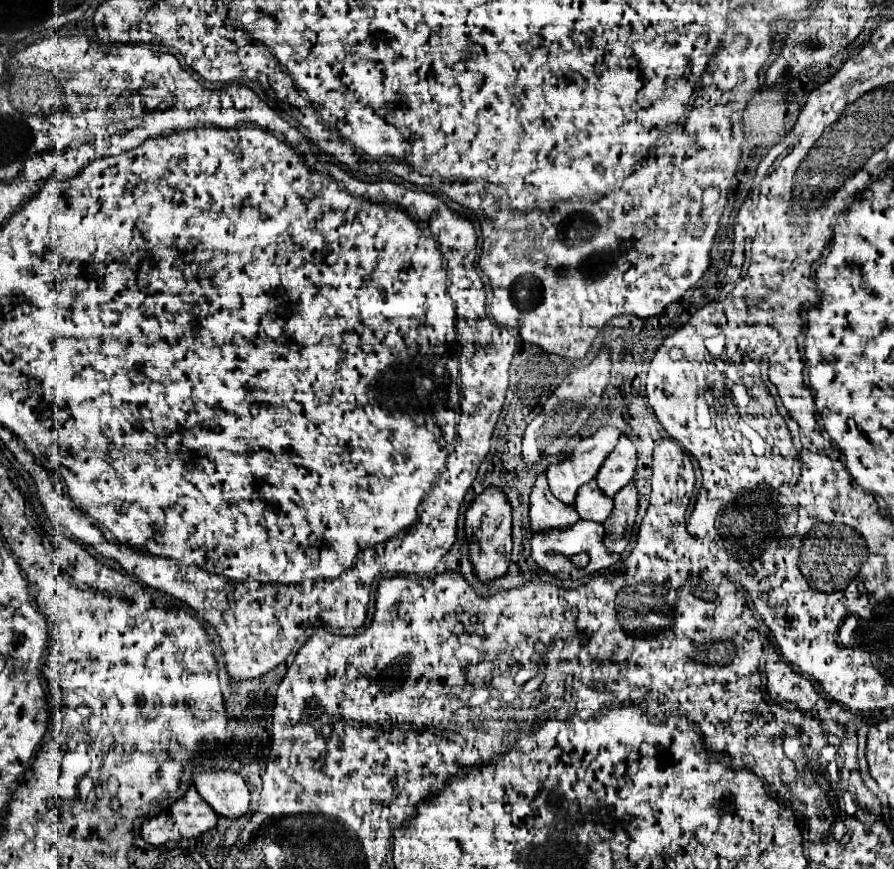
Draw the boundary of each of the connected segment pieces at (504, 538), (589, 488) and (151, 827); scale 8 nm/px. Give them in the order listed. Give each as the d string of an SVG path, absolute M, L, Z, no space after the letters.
M490 487L478 499L474 499L472 507L466 511L466 539L470 543L470 563L478 581L492 583L502 579L508 573L510 551L512 551L512 513L510 505L500 493L500 489Z
M590 481L578 489L576 503L574 503L580 519L590 519L604 523L612 511L612 499L598 491L596 481Z
M190 787L184 797L170 805L170 815L158 815L142 825L142 839L154 847L180 839L194 841L216 823L214 809Z

